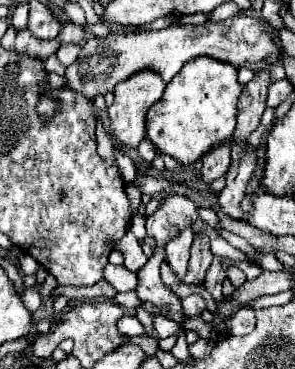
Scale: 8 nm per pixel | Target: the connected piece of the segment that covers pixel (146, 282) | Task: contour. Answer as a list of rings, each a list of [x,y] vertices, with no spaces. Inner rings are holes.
[[[162,246],[154,248],[154,256],[150,258],[150,262],[146,262],[146,266],[138,272],[138,296],[142,302],[150,302],[154,304],[162,316],[166,316],[168,320],[174,320],[182,330],[184,330],[184,312],[182,312],[182,302],[178,296],[174,296],[174,292],[170,292],[160,278],[160,264],[164,262],[166,254]]]

